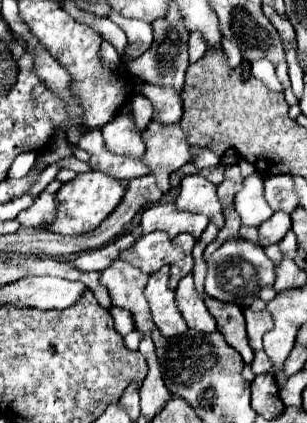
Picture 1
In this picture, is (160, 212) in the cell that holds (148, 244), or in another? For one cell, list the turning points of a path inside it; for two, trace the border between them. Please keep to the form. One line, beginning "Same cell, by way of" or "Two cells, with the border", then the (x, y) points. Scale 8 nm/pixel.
Two cells, with the border (140, 234), (148, 235), (153, 231), (159, 230), (168, 233), (171, 239), (180, 234), (191, 234), (196, 240)

